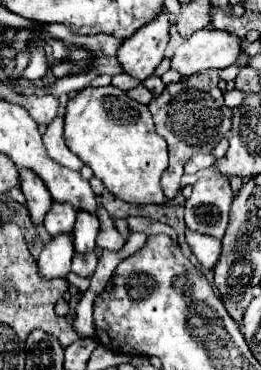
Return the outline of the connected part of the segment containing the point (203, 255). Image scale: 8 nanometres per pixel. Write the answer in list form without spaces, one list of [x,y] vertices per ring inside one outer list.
[[[187,230],[187,244],[203,268],[213,268],[221,256],[221,240]]]

